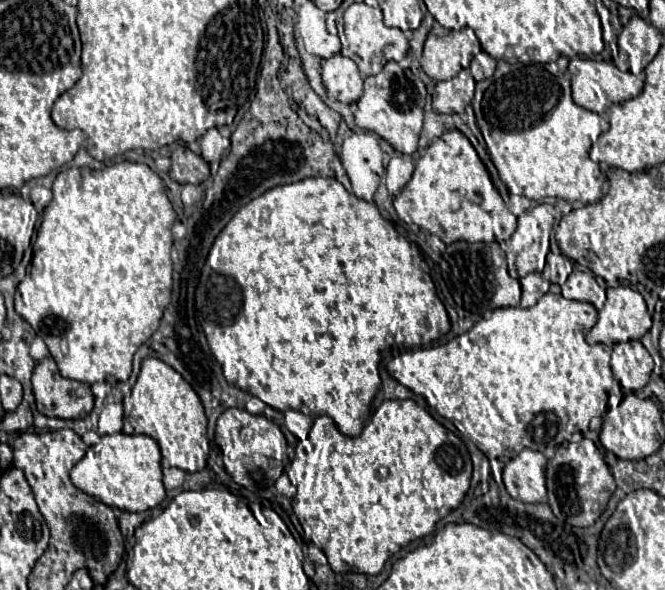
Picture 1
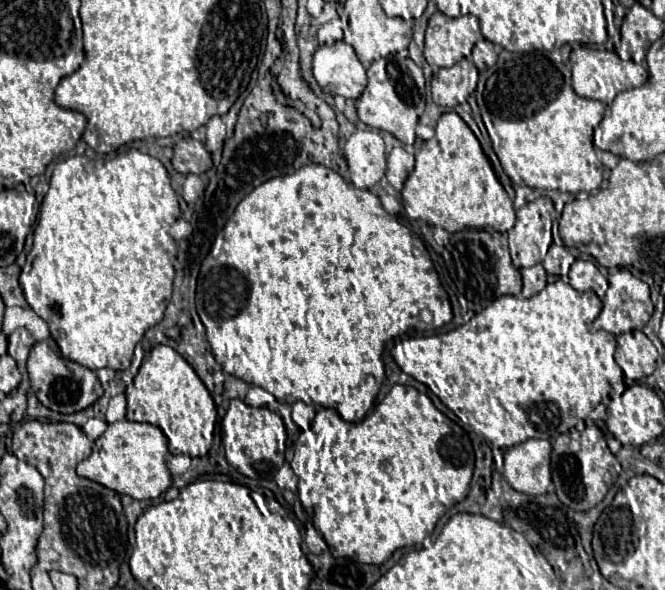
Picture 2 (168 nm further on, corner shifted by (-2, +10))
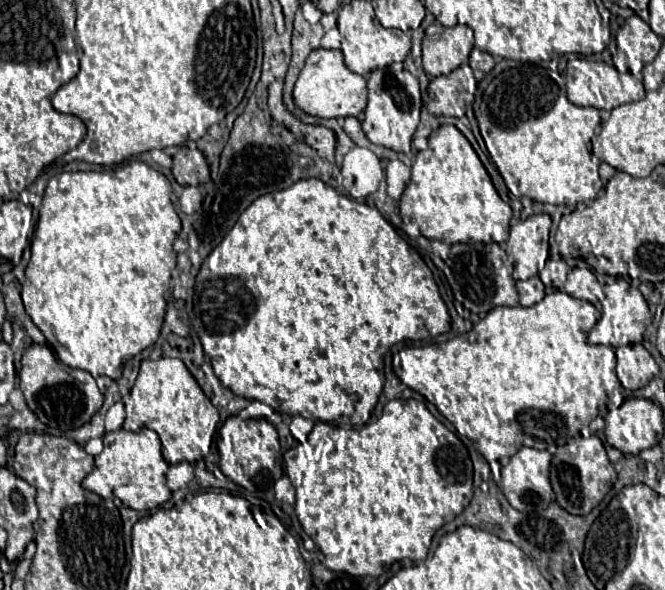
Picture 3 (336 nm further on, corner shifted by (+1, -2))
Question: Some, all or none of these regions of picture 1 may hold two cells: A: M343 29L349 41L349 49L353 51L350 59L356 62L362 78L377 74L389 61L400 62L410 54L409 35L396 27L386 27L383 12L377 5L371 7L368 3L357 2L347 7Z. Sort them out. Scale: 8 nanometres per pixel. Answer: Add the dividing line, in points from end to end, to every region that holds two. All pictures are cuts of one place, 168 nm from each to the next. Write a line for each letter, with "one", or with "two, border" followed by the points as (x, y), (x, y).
A: one

